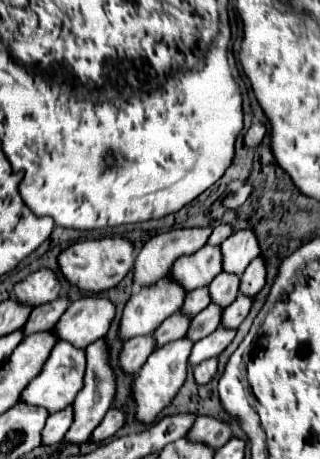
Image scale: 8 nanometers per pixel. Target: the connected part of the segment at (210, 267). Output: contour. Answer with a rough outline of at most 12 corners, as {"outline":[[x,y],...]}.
{"outline":[[205,244],[181,256],[171,276],[189,292],[221,268],[221,248]]}

